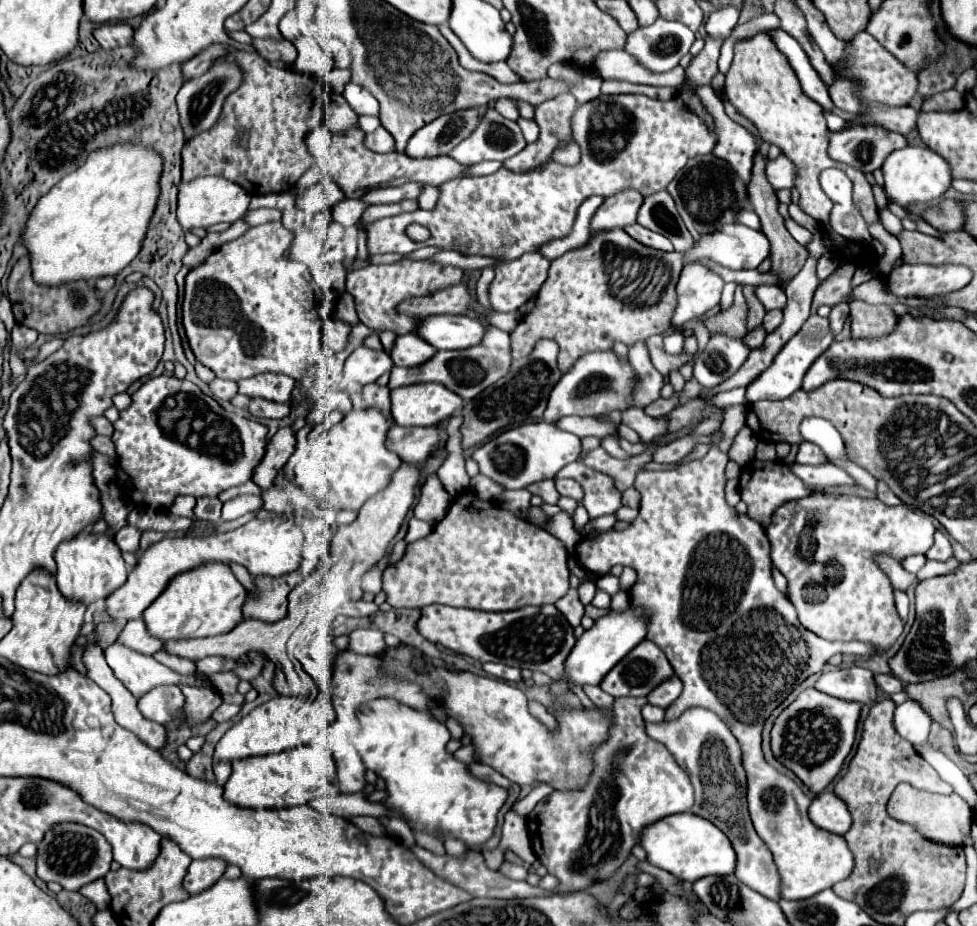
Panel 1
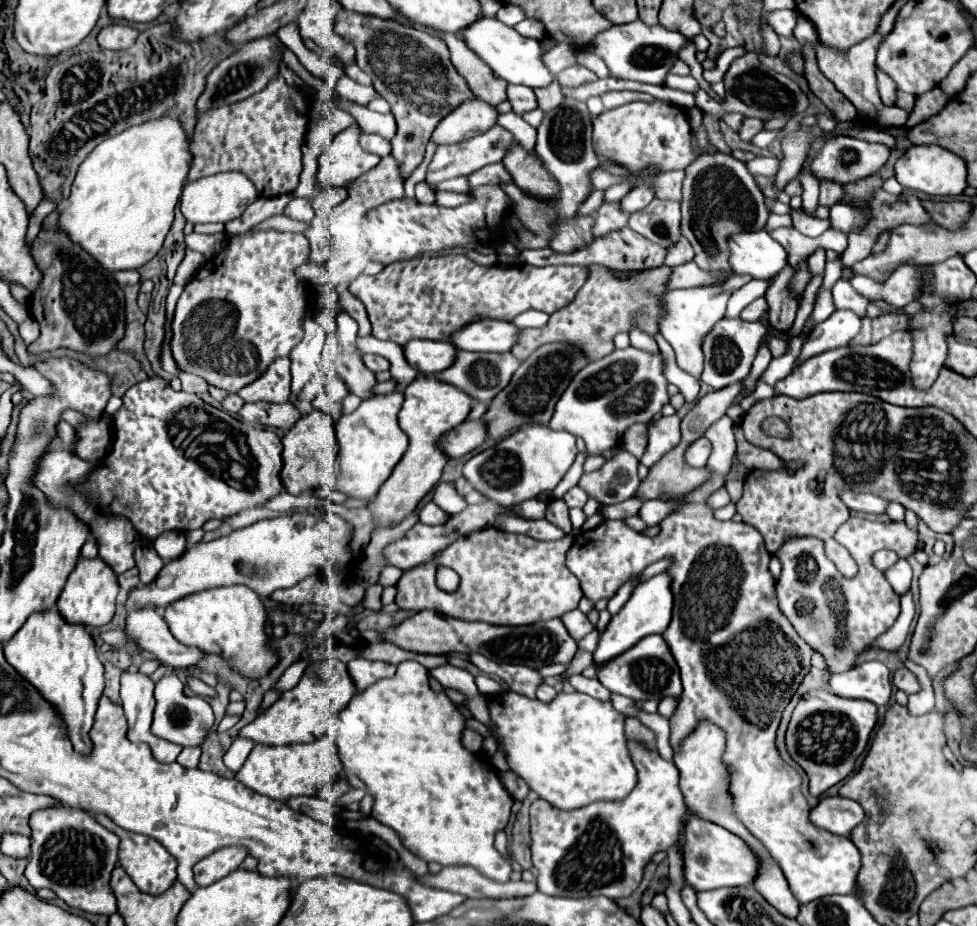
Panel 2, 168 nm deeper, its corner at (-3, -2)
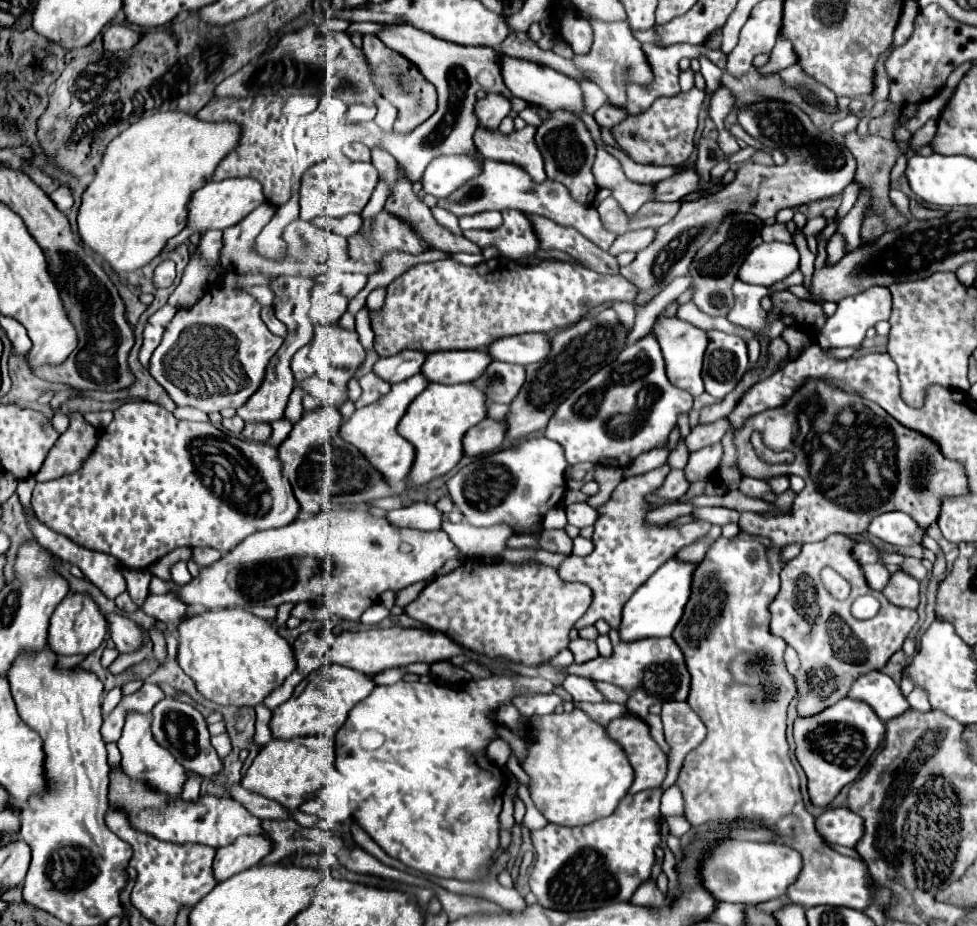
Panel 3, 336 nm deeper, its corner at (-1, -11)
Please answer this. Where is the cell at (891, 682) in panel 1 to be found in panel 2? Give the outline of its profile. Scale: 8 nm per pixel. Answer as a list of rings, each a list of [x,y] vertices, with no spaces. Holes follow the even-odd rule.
[[[906,667],[896,669],[892,681],[894,681],[894,685],[896,685],[898,689],[902,689],[902,691],[906,691],[906,693],[916,693],[916,691],[922,689],[918,677],[916,677],[912,671],[908,671]]]

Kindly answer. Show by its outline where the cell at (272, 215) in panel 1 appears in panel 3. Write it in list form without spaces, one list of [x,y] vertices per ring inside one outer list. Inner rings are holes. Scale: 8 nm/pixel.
[[[336,156],[336,158],[326,158],[322,162],[316,162],[302,176],[300,218],[310,222],[320,214],[326,214],[330,218],[340,218],[350,212],[360,214],[370,200],[370,192],[374,190],[376,180],[378,180],[378,172],[372,164],[354,162],[346,156]]]

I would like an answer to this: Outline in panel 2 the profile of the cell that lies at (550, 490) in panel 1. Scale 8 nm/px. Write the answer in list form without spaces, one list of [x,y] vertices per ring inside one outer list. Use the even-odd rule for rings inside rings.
[[[562,499],[550,501],[548,511],[546,511],[546,519],[550,523],[554,523],[556,527],[560,527],[566,535],[572,531],[572,523],[570,523],[570,517],[568,517],[568,505]]]

